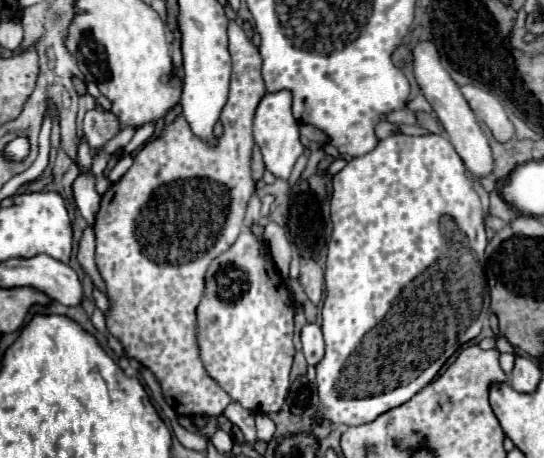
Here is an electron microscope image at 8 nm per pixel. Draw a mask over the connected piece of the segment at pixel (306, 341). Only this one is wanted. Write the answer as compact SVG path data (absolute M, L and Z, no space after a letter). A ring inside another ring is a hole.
M306 324L302 328L302 352L308 364L318 364L320 356L324 356L324 340L318 324Z

